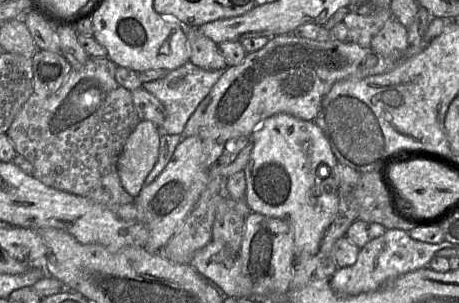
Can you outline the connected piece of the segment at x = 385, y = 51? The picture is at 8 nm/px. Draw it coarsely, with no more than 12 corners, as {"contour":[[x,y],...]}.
{"contour":[[395,18],[371,41],[384,57],[401,57],[408,47],[408,30]]}

